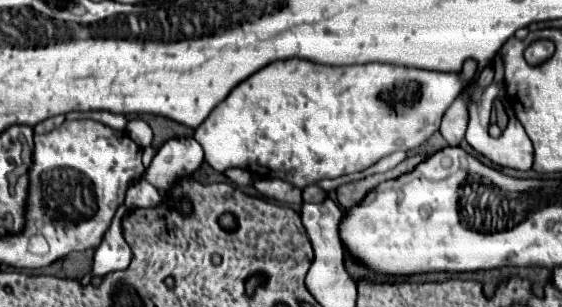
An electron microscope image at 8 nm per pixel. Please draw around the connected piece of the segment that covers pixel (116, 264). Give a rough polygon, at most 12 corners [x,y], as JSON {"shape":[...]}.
{"shape":[[121,205],[107,235],[95,249],[93,271],[81,279],[88,285],[94,276],[127,269],[131,249],[123,239]]}

